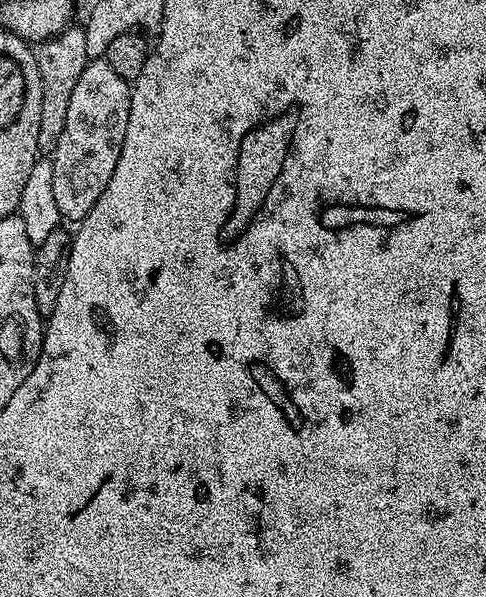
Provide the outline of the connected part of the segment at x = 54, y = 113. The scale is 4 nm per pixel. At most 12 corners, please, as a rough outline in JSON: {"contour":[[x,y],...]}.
{"contour":[[83,27],[35,49],[41,153],[56,149],[70,93],[90,59]]}

